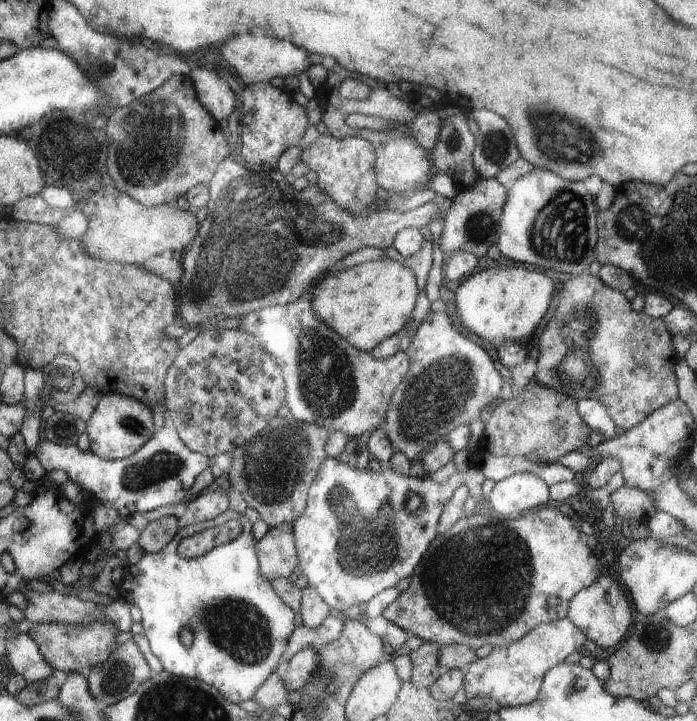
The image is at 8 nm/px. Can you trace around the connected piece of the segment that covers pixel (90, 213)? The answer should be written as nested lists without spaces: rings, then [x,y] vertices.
[[[107,183],[103,190],[89,195],[89,202],[83,210],[90,220],[87,232],[81,240],[86,251],[101,260],[121,260],[122,263],[144,265],[147,259],[157,255],[170,254],[180,257],[198,238],[201,223],[195,213],[181,210],[175,203],[161,203],[148,207],[133,200],[113,183]]]

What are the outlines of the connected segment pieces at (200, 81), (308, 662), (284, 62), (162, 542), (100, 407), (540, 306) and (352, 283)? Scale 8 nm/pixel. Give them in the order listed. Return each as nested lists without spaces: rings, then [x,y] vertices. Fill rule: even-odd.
[[[195,67],[190,75],[194,80],[199,100],[219,122],[227,120],[233,112],[238,111],[239,96],[221,72]]]
[[[305,647],[298,650],[285,662],[283,684],[289,690],[301,689],[310,682],[317,665],[318,654],[315,648]]]
[[[241,34],[233,36],[225,46],[223,46],[223,56],[225,60],[238,73],[238,76],[244,86],[251,83],[265,81],[271,78],[285,78],[286,76],[298,76],[303,71],[307,71],[311,66],[307,52],[303,48],[297,48],[285,40],[275,40],[267,38],[261,34]]]
[[[164,516],[156,521],[150,521],[144,528],[138,544],[147,553],[163,550],[180,531],[179,519],[175,516]]]
[[[112,392],[104,395],[88,420],[86,432],[90,449],[100,457],[109,460],[122,459],[134,455],[155,436],[154,411],[142,400],[123,393]]]
[[[519,266],[486,268],[472,272],[465,277],[455,289],[454,309],[465,330],[487,342],[495,343],[499,338],[507,342],[496,345],[495,354],[500,364],[510,366],[521,364],[527,358],[527,350],[519,341],[529,336],[533,328],[543,318],[551,296],[551,280],[541,272],[527,270]]]
[[[388,257],[354,264],[353,266],[335,271],[314,284],[315,288],[310,290],[311,312],[315,312],[315,316],[323,324],[327,324],[341,338],[345,338],[353,348],[365,352],[369,352],[384,338],[404,331],[411,317],[415,297],[419,292],[411,270],[404,263],[399,263]]]

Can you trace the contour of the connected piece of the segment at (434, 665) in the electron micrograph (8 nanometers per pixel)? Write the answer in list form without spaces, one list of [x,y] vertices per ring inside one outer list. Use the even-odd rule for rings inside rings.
[[[423,642],[408,655],[412,666],[409,682],[417,688],[431,686],[446,671],[445,668],[439,666],[438,649],[425,643],[427,642]]]

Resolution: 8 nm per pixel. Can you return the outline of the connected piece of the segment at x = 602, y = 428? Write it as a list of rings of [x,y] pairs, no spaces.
[[[578,399],[576,402],[577,414],[584,420],[590,432],[597,432],[601,441],[607,442],[617,436],[617,429],[608,418],[601,402],[597,400]]]

